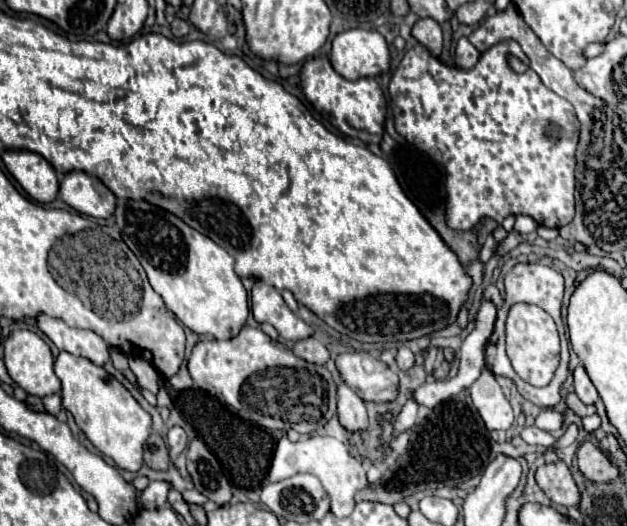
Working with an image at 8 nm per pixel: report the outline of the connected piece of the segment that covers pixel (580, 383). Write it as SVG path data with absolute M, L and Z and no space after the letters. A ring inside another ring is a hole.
M578 365L574 371L572 371L572 377L574 377L574 389L576 389L576 395L580 397L582 403L590 405L590 403L596 403L600 399L596 387L592 385L590 377L586 375L586 369L582 365Z

